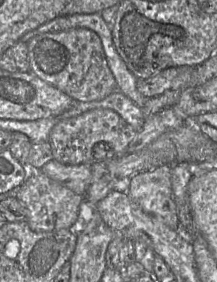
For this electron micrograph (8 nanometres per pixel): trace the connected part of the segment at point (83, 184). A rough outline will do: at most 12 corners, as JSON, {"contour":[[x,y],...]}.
{"contour":[[51,160],[41,171],[80,196],[92,177],[91,164]]}

